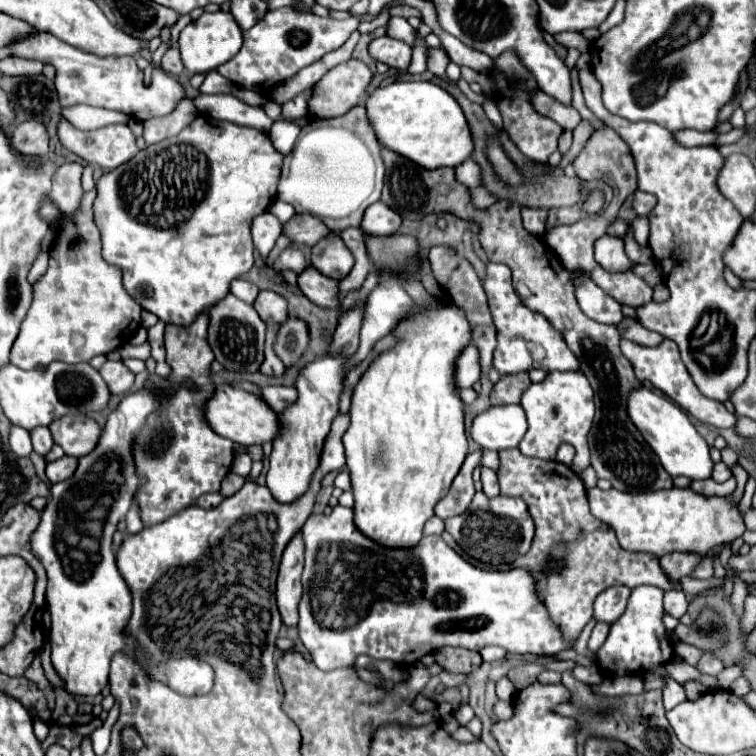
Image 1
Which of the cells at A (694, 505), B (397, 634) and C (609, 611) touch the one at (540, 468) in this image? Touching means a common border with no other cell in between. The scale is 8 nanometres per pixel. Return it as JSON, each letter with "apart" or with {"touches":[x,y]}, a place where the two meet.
{"A":{"touches":[615,531]},"B":{"touches":[545,607]},"C":{"touches":[604,590]}}

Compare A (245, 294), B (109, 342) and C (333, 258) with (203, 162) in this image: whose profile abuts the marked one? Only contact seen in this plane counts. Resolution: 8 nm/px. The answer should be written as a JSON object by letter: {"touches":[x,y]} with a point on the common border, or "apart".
{"A":{"touches":[231,282]},"B":{"touches":[108,262]},"C":"apart"}

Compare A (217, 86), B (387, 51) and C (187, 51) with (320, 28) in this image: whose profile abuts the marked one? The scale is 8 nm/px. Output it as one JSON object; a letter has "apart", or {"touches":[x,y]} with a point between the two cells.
{"A":{"touches":[224,77]},"B":"apart","C":{"touches":[235,53]}}

